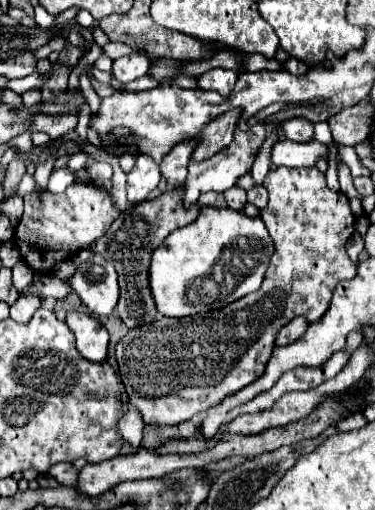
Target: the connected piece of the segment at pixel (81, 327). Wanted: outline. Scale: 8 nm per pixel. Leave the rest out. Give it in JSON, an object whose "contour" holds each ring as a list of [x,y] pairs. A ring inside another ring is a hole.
{"contour":[[[68,313],[66,325],[76,337],[76,349],[88,361],[106,361],[108,351],[108,331],[88,313]]]}

